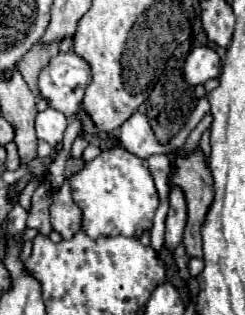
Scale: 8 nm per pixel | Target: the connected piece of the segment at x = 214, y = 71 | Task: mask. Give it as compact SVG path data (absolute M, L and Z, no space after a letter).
M195 47L189 51L185 65L183 65L183 77L191 85L203 85L205 81L221 75L221 59L217 51L211 47Z

